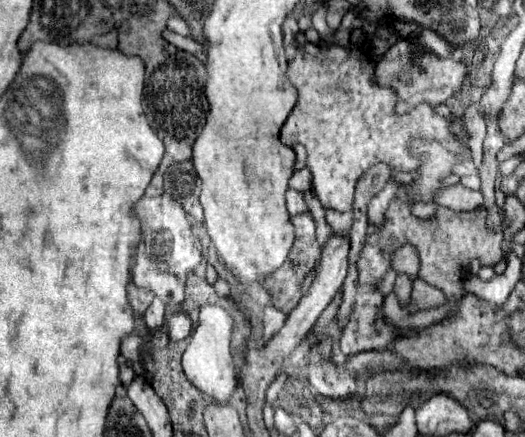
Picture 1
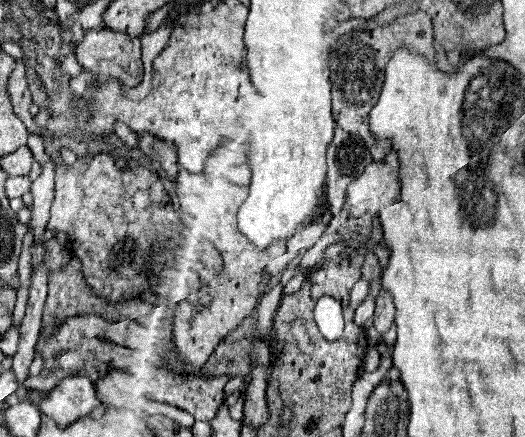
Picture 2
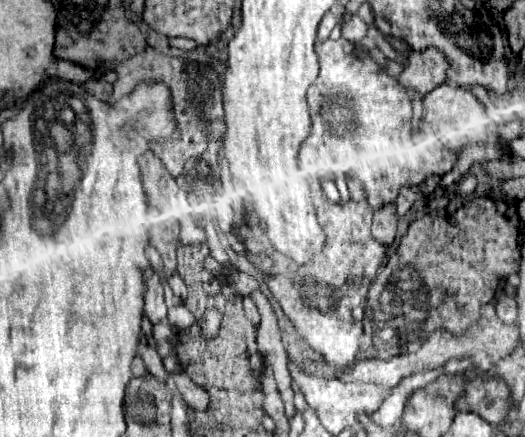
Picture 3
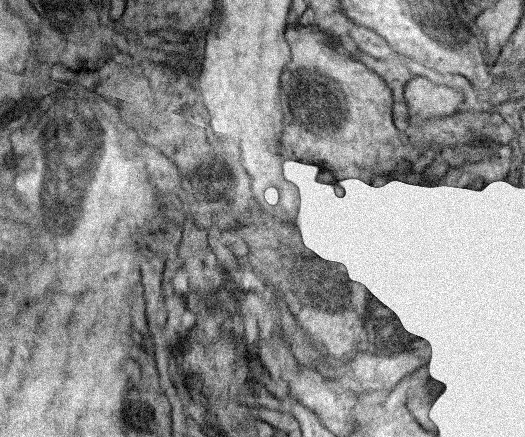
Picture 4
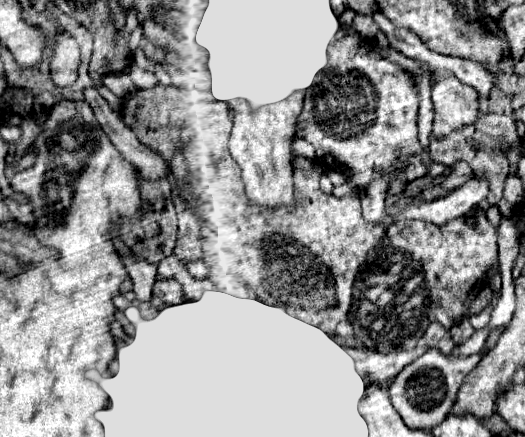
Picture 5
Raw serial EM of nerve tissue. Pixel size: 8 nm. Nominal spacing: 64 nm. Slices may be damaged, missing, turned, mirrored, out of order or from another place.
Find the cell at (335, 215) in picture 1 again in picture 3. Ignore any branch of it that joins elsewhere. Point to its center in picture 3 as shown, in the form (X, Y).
(357, 192)

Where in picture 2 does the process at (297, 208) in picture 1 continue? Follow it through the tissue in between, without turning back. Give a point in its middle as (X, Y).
(240, 176)

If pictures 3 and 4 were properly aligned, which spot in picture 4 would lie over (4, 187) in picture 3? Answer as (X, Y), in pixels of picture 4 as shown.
(14, 194)

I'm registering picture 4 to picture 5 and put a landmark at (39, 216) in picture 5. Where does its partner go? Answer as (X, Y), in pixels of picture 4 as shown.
(42, 218)

